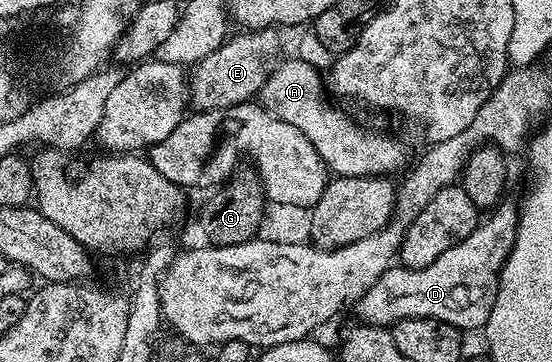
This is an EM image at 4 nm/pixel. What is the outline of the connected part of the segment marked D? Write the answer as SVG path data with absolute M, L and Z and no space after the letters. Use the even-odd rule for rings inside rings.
M503 201L487 214L490 215L487 219L485 216L479 222L478 228L472 233L468 233L468 237L464 237L464 241L453 243L451 247L444 249L444 253L440 253L440 257L436 257L436 261L432 261L432 265L424 265L424 269L419 271L401 265L389 267L376 283L359 297L356 304L358 315L362 318L359 320L371 327L387 329L393 327L401 319L411 319L412 317L444 321L466 333L469 333L473 327L485 328L488 317L492 313L492 305L496 301L498 278L502 272L502 266L505 265L508 253L516 241L518 212L519 208L515 204L513 207L509 201Z

